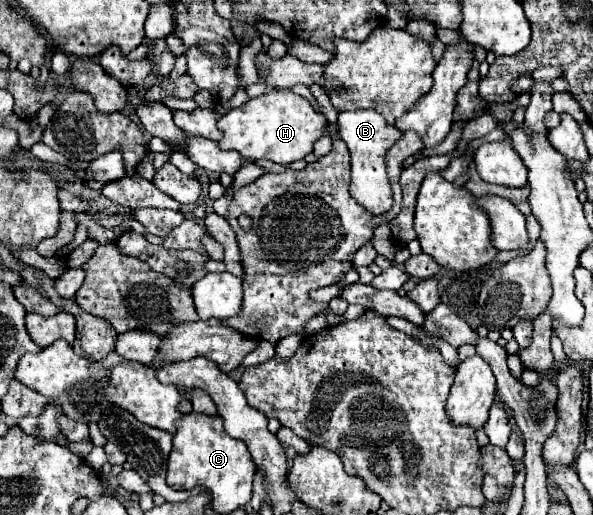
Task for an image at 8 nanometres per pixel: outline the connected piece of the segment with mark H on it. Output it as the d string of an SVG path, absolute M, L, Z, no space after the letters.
M270 90L262 96L250 98L246 104L232 108L218 120L218 128L224 132L220 148L238 150L248 160L266 158L278 164L290 164L312 152L312 144L322 136L326 118L318 114L306 98L292 90Z

